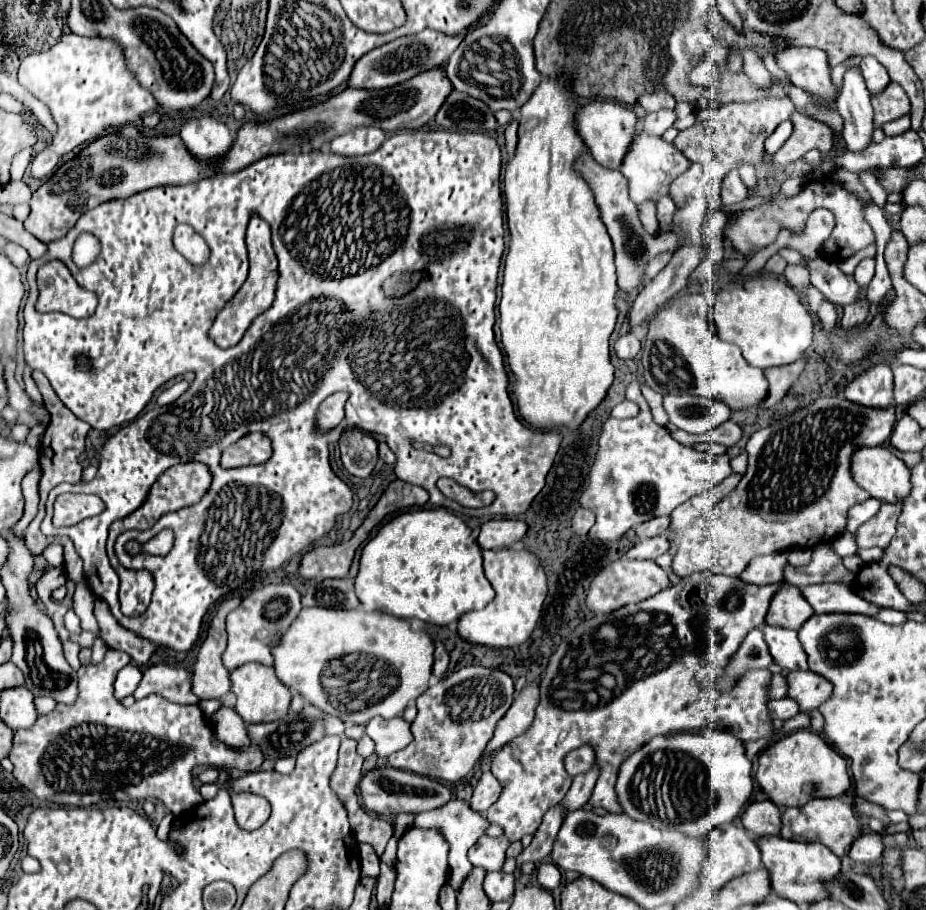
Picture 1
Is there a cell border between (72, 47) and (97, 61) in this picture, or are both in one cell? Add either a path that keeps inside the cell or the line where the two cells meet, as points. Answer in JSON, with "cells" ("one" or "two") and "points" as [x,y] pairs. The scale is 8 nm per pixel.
{"cells":"one","points":[[82,51]]}

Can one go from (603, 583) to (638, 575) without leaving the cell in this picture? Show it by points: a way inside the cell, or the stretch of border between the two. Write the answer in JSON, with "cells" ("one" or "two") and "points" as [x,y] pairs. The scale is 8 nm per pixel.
{"cells":"one","points":[[622,583]]}

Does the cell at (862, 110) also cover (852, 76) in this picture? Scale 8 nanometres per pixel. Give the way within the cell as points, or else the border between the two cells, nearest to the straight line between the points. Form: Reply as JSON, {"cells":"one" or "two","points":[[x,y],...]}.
{"cells":"one","points":[[858,93]]}

